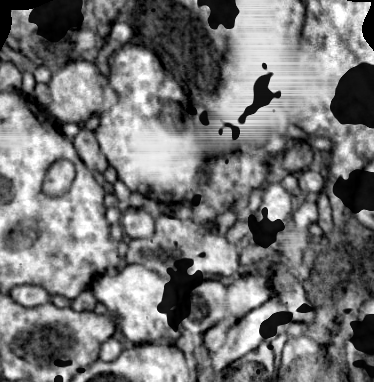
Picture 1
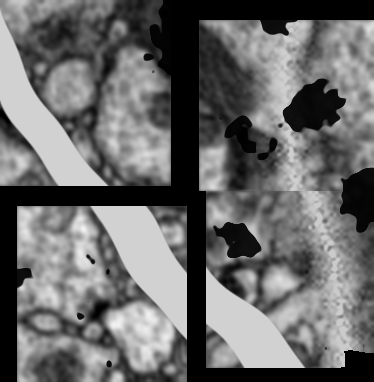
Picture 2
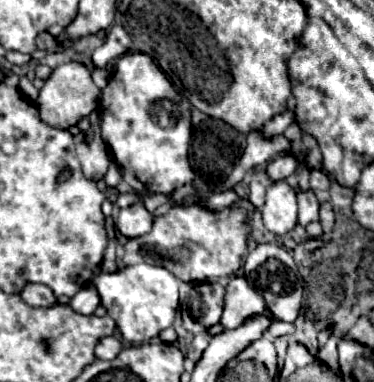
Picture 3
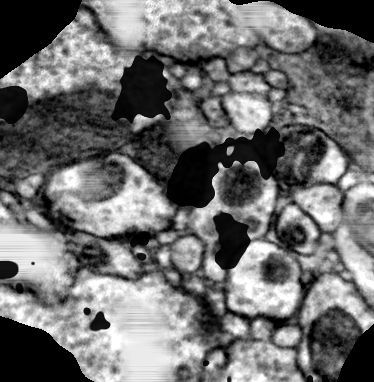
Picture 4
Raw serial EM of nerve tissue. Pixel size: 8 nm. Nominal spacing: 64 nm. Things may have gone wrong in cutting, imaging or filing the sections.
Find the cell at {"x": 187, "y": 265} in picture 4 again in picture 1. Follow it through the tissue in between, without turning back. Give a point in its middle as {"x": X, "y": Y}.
{"x": 140, "y": 226}

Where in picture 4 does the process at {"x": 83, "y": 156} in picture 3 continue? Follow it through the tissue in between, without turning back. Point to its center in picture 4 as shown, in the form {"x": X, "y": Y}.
{"x": 107, "y": 257}

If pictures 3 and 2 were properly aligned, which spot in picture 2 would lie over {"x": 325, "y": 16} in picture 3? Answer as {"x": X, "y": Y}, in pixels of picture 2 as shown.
{"x": 337, "y": 24}

